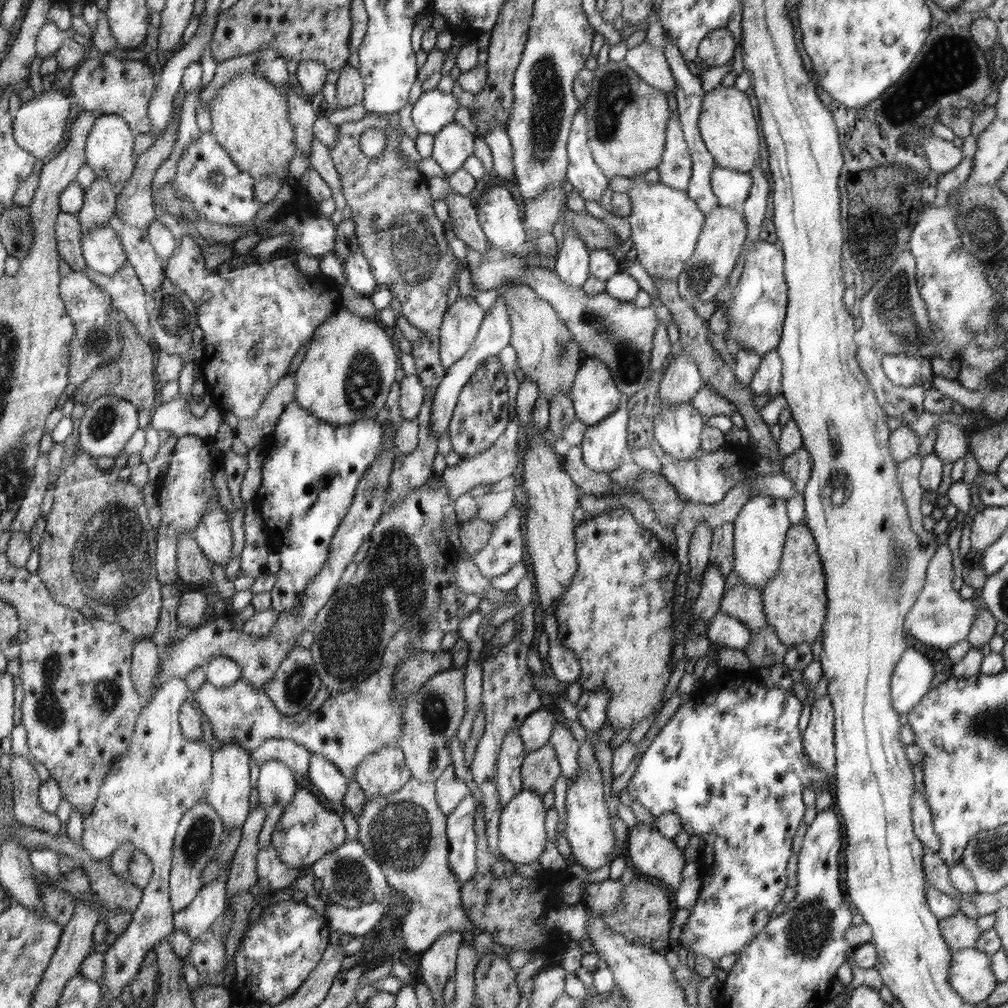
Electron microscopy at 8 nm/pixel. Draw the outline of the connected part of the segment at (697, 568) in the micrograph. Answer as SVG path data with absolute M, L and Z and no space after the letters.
M699 522L690 539L689 549L686 556L689 560L689 580L692 578L700 579L705 574L705 568L709 562L710 542L712 542L712 528L707 522Z

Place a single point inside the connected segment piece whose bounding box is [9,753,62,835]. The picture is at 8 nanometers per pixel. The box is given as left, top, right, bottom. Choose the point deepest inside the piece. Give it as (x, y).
(27, 811)

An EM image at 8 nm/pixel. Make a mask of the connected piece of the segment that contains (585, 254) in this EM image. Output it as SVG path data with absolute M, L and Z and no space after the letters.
M572 227L572 231L565 234L564 244L558 250L556 262L554 262L554 272L568 286L581 289L582 285L591 278L589 252L586 241L582 241L580 235Z

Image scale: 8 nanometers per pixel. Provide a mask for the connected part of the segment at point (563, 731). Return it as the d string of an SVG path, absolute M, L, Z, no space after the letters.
M556 723L552 727L550 735L550 746L554 748L558 762L560 763L561 774L570 782L575 778L577 772L583 768L579 765L578 748L579 742L572 735L572 732L563 724Z

